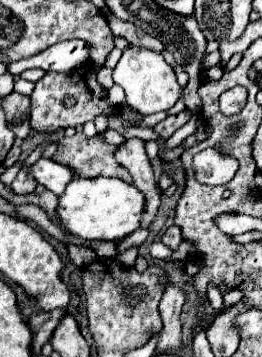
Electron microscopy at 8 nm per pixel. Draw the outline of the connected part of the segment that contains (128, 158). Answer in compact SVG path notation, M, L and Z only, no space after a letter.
M139 138L127 140L123 146L119 146L115 158L121 166L129 170L133 178L133 186L139 188L145 196L145 216L141 218L141 228L149 228L161 206L161 190L155 182L151 162L145 152L145 142Z

